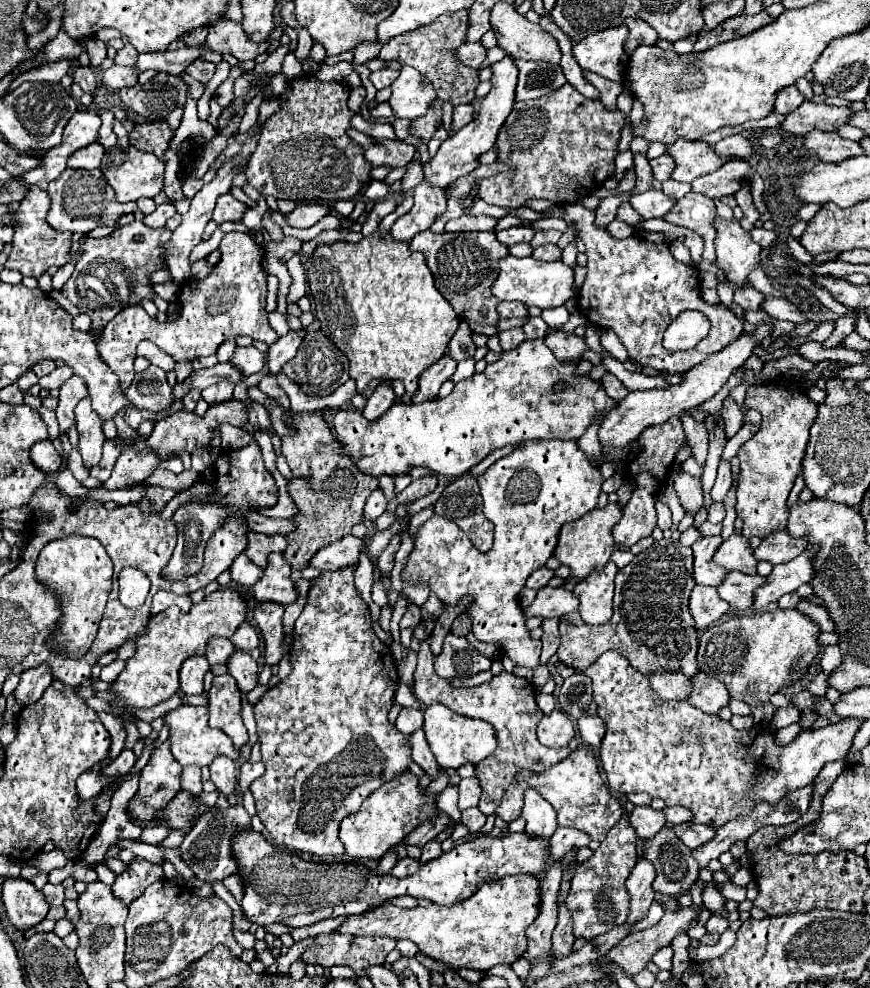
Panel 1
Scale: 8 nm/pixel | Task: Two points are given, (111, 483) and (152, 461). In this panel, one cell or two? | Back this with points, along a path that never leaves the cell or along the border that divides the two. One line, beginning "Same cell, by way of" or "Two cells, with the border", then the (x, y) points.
Same cell, by way of (118, 479)

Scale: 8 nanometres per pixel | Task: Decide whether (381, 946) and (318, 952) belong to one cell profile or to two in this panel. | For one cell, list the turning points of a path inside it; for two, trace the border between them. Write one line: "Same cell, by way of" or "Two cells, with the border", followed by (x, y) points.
Same cell, by way of (343, 954)

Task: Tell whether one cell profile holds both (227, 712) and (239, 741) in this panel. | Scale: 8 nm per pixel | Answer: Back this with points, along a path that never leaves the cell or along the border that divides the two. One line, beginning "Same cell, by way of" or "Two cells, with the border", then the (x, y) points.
Same cell, by way of (237, 723)

